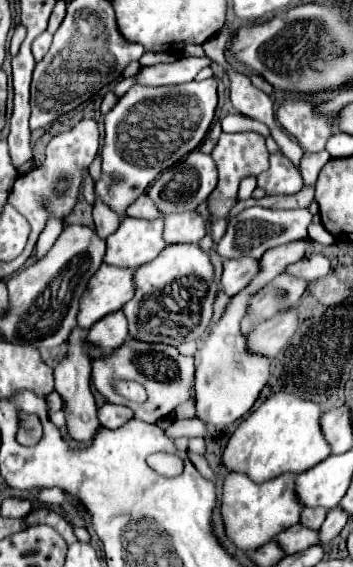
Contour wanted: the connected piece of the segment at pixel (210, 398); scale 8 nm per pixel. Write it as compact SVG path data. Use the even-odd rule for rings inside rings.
M295 241L287 243L283 247L275 247L267 251L259 261L259 275L243 289L239 295L235 295L223 317L213 323L207 333L203 335L203 345L199 349L199 357L195 359L195 409L197 419L203 423L213 425L231 425L237 419L241 419L257 401L261 389L267 385L271 377L271 357L251 353L247 349L247 335L241 333L241 319L249 313L249 301L255 293L259 293L267 283L271 283L279 273L287 269L287 265L299 261L307 251L307 241Z

